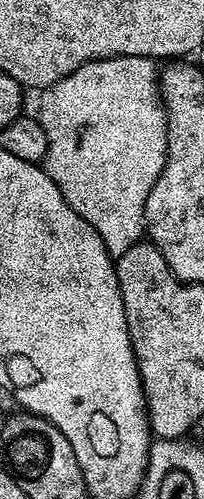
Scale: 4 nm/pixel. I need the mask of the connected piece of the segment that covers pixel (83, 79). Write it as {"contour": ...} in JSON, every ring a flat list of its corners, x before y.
{"contour":[[118,55,81,65,40,94,43,96,39,99,37,118,49,139,42,166,83,163,91,155,91,147,95,147,99,87,103,87,103,167,51,167,46,173,53,185,61,189,61,197,68,205,97,229,113,257,144,238,145,201,165,165,167,111,159,93,160,74,156,60]]}

